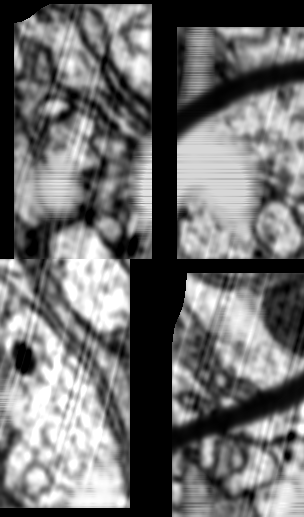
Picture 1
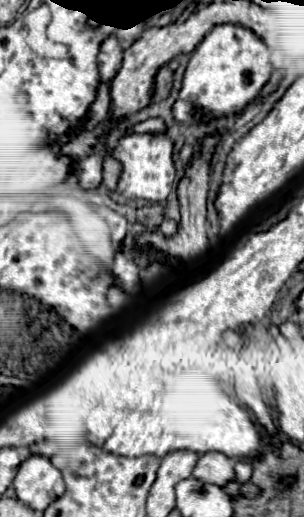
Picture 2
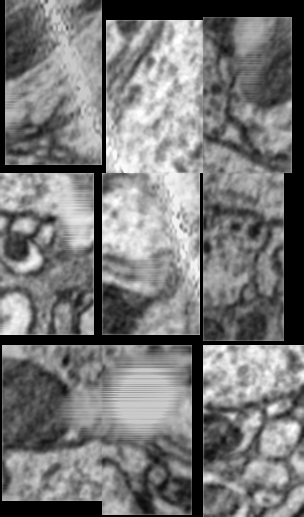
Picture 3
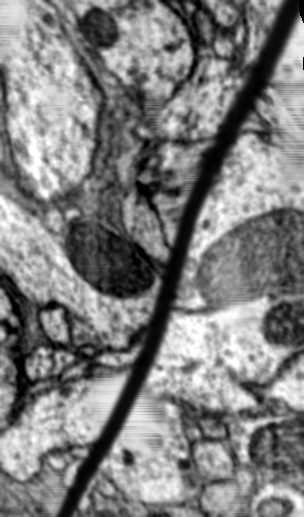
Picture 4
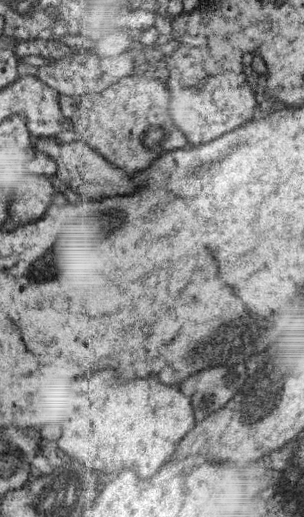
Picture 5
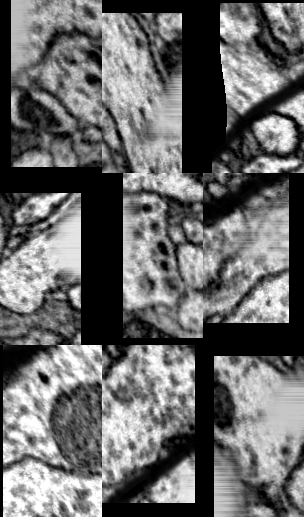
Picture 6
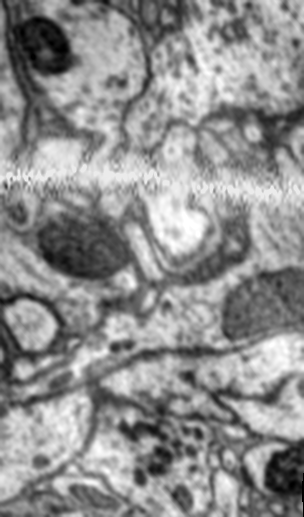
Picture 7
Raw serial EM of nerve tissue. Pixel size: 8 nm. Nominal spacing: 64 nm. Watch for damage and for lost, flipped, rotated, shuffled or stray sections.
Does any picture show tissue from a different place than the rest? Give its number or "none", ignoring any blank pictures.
5

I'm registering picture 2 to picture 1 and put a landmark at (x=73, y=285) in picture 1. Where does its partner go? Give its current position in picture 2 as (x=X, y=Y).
(x=257, y=62)

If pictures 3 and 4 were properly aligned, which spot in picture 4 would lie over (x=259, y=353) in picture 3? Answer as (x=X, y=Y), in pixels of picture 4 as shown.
(x=219, y=365)

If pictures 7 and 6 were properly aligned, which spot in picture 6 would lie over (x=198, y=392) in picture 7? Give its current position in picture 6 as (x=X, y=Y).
(x=42, y=514)

